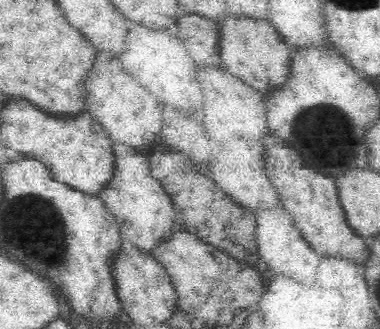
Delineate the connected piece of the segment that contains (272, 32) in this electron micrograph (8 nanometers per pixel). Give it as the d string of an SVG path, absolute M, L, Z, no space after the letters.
M230 16L218 23L220 59L244 84L260 91L270 101L270 95L288 81L289 61L293 51L284 43L283 38L270 22L251 17L236 18L234 27Z

